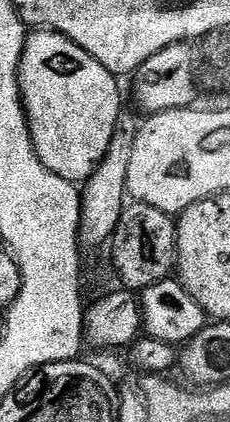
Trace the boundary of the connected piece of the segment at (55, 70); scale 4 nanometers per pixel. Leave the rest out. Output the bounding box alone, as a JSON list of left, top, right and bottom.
[20,29,121,183]

